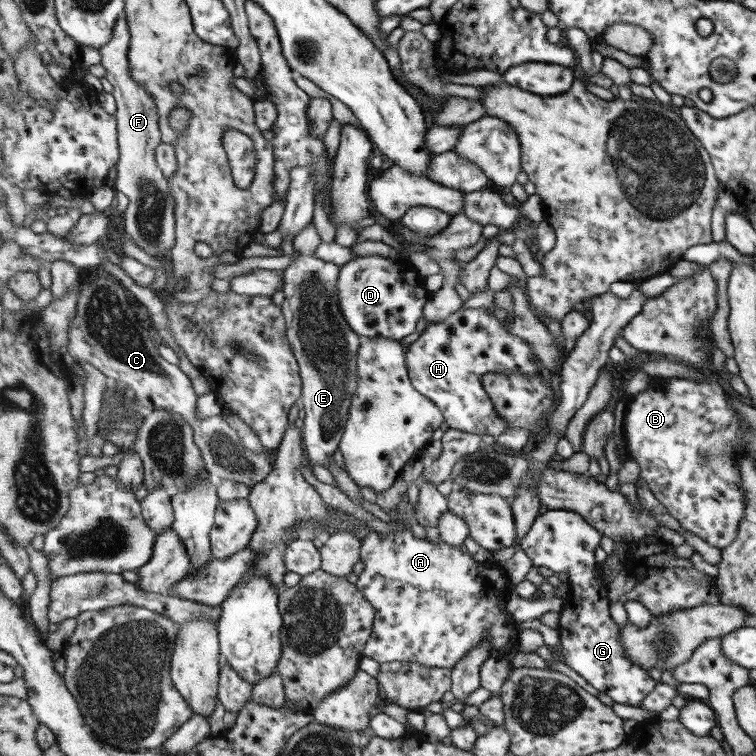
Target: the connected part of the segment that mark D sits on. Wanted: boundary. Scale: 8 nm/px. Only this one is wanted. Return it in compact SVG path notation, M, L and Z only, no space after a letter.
M359 257L341 267L338 279L342 313L357 334L368 338L401 340L413 334L432 297L426 288L427 278L421 276L408 259Z

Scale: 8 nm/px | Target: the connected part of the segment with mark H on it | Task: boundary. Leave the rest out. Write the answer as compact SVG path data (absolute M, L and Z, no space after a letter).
M487 308L459 309L447 320L429 323L426 330L419 338L410 344L406 356L406 363L410 371L410 377L419 392L430 397L431 401L441 409L449 428L469 432L477 435L489 434L497 437L503 434L508 426L506 418L495 411L495 402L486 391L482 378L490 372L515 371L529 375L530 377L540 375L537 365L533 361L531 348L520 336L510 332L512 314L506 317L506 322L499 323L493 313Z

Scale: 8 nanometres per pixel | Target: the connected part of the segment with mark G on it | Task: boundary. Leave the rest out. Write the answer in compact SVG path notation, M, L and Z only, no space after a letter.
M547 510L537 517L530 533L522 540L521 549L531 558L533 566L568 573L570 589L565 597L559 629L565 664L615 703L640 707L658 683L627 655L621 627L609 614L610 602L606 595L609 585L602 564L595 560L595 550L601 546L603 535L581 514Z

